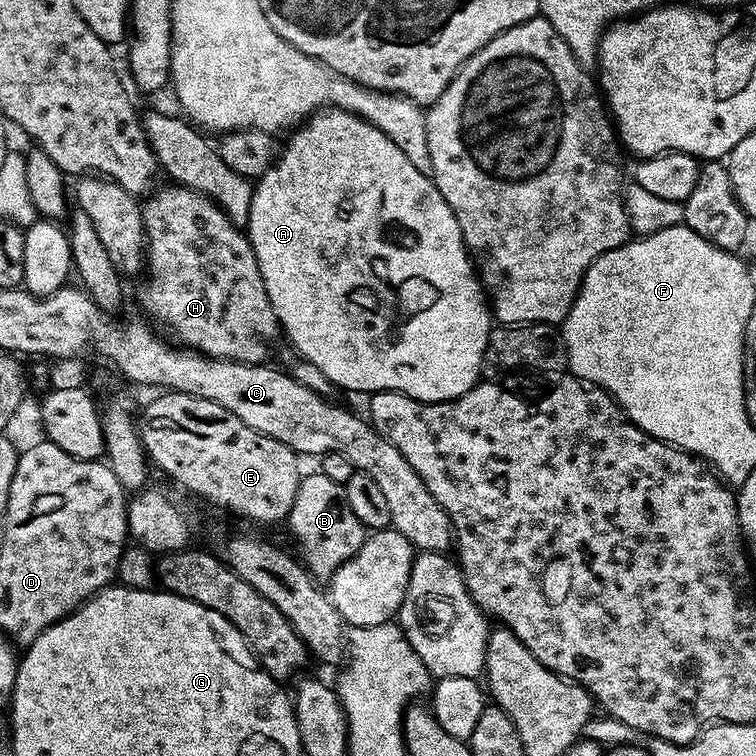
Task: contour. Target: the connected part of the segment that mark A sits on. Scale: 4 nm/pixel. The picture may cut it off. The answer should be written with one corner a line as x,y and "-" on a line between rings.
325,106
312,113
307,120
303,121
291,133
292,136
279,149
278,155
270,168
267,168
262,175
255,181
252,189
252,201
250,202
250,214
246,231
248,233
248,241
252,244
254,256
258,258
258,270
262,274
262,282
266,286
266,294
270,298
270,306
274,306
274,314
280,322
283,335
288,336
288,340
301,352
303,359
309,364
318,366
318,370
322,370
322,374
337,389
345,388
348,392
364,392
363,394
371,394
374,392
401,392
415,400
421,400
427,404
437,404
439,400
457,400
462,394
466,394
466,390
470,390
481,379
482,369
484,366
484,351
486,350
486,342
489,334
492,333
494,327
493,317
490,315
490,304
486,299
486,293
478,279
477,273
474,271
474,265
469,257
467,248
464,247
464,239
460,233
458,222
454,218
454,214
450,210
450,206
446,202
446,198
442,198
442,194
437,190
436,183
432,181
431,175
414,167
414,162
410,162
410,158
406,158
406,154
402,154
402,150
398,150
398,146
394,146
394,142
386,134
382,134
382,130
378,126
372,124
368,120
356,116
353,112
347,112
345,108
333,108

